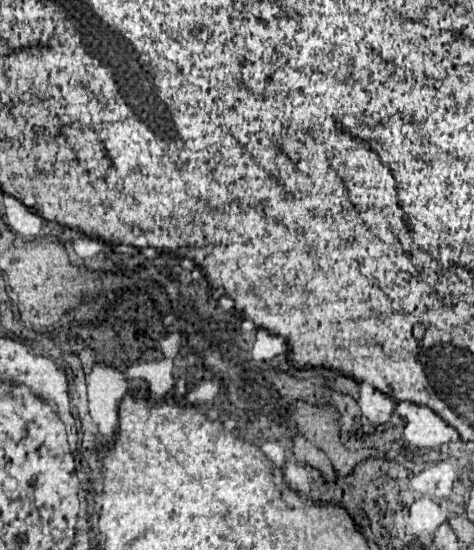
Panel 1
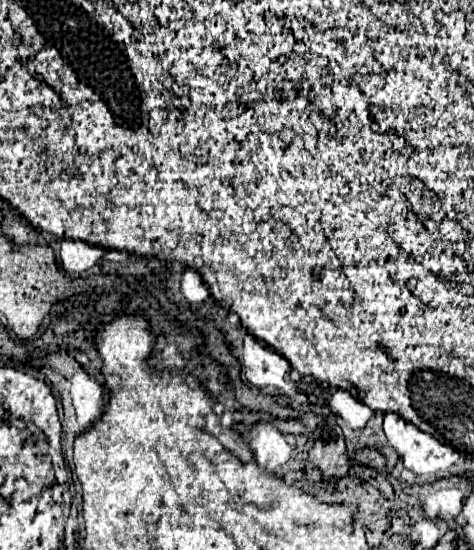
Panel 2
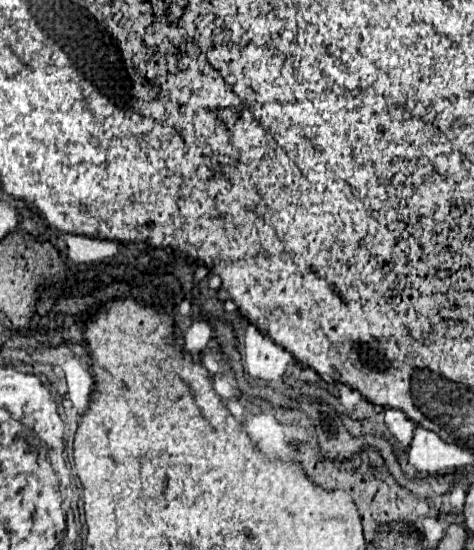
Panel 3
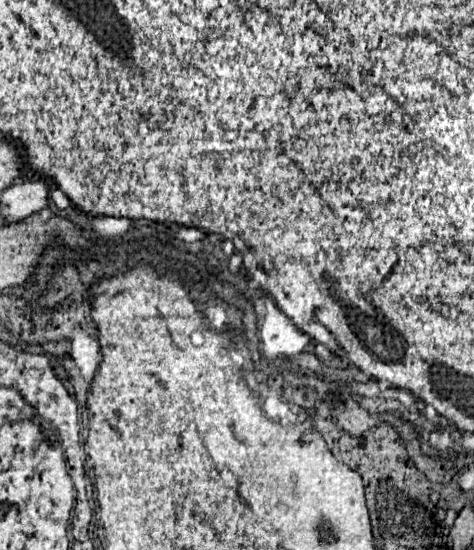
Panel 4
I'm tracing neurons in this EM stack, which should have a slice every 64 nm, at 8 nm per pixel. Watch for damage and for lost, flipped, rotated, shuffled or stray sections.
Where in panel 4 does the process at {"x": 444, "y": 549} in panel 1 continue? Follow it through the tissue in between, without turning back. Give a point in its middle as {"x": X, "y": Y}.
{"x": 469, "y": 523}

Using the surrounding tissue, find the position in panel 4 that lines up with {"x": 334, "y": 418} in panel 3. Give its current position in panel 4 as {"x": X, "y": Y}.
{"x": 346, "y": 405}

